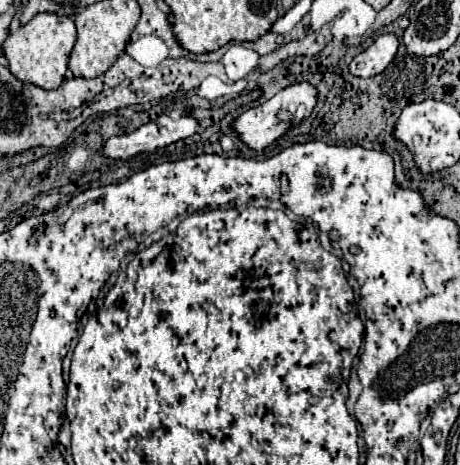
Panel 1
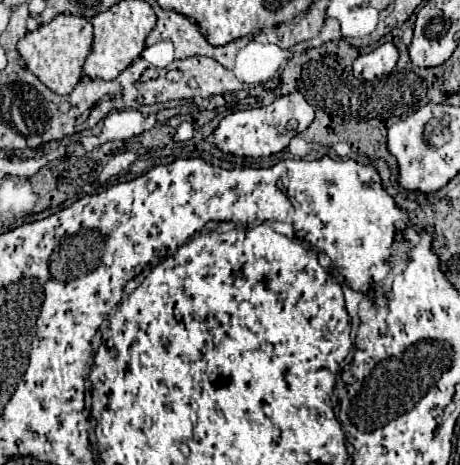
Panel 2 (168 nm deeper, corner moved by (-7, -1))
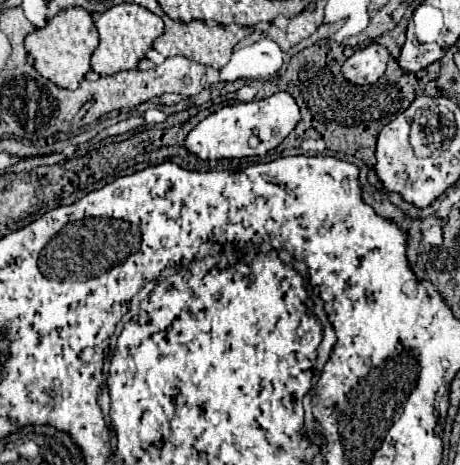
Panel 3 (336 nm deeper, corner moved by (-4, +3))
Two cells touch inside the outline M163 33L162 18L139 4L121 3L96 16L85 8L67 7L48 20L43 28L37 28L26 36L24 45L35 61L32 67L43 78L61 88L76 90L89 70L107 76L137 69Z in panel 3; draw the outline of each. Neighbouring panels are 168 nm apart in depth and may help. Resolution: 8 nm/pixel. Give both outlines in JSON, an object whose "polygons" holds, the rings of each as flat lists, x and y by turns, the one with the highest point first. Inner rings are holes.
{"polygons":[[[121,3,112,6,106,12,98,13,94,24,99,33,99,44,94,50,90,65,92,70,101,76,137,69,147,51,164,33,162,18,139,4]],[[67,7,47,21,43,28,37,28,24,40,27,53,33,57,33,66,43,78,56,86,76,90,79,83,92,70,90,61,99,44,99,33,94,24,95,16,81,7]]]}

